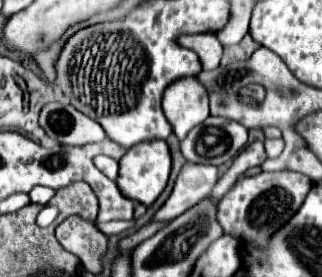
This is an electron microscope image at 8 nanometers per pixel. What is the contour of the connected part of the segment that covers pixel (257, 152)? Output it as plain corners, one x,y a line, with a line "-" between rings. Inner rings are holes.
261,141
251,143
245,151
239,153
239,157
233,161
233,165
229,167
229,171
227,171
225,175
221,175
219,183
217,183
217,185
213,187
213,191
211,191
211,201
217,203
217,201
235,185
235,181
237,181
249,167
261,165
265,159
267,159
267,155
265,155
263,143
261,143

